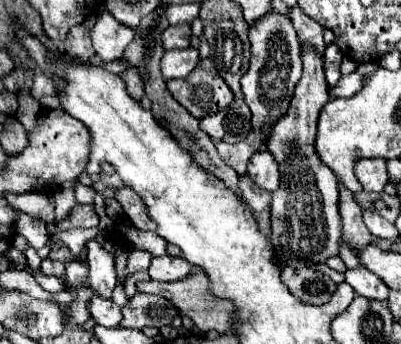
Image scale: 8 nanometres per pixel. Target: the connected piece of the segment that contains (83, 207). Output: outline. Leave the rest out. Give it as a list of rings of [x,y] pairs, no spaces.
[[[77,204],[69,220],[59,222],[59,224],[49,224],[49,232],[69,230],[69,228],[93,228],[93,226],[99,226],[99,216],[93,210],[93,204]]]

